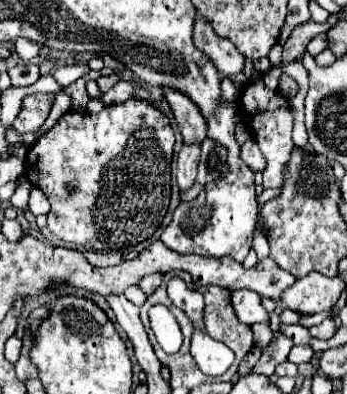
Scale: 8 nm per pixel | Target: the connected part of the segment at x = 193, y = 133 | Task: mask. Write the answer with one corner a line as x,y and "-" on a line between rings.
165,90
165,98
179,122
179,130
183,136
185,144
201,144
207,136
207,122
201,116
199,108
187,100
185,94
177,92
177,90

